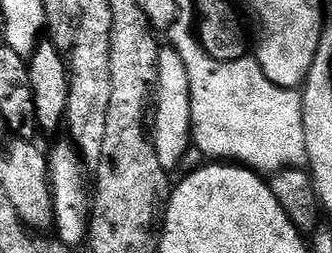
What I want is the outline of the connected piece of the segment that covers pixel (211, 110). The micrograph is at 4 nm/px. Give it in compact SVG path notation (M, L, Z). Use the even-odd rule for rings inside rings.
M178 18L177 23L168 32L168 42L179 53L187 69L187 81L191 85L191 125L193 134L191 143L206 156L209 161L228 161L249 170L272 177L279 171L290 167L304 168L308 164L307 137L303 125L303 105L301 96L294 88L280 87L270 81L257 64L256 58L246 57L239 61L215 61L206 55L195 34L194 28L185 20Z

